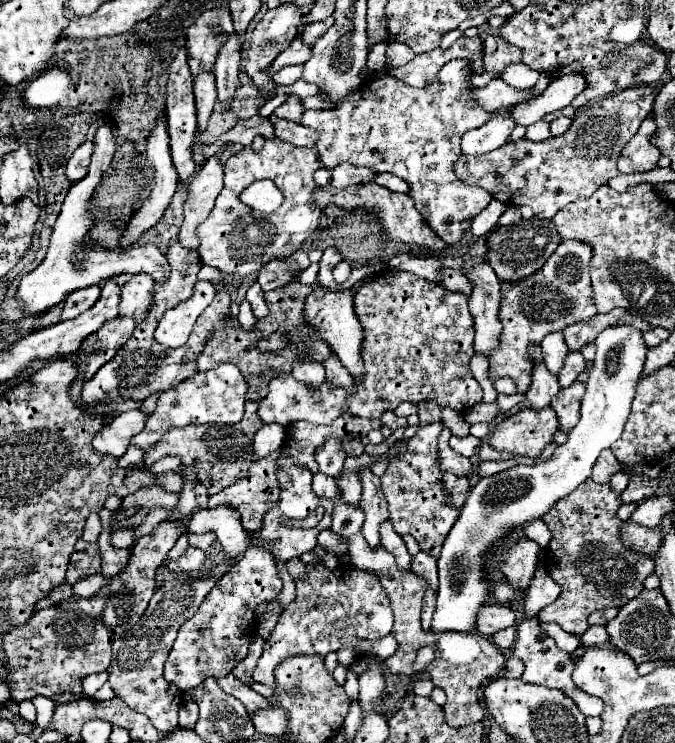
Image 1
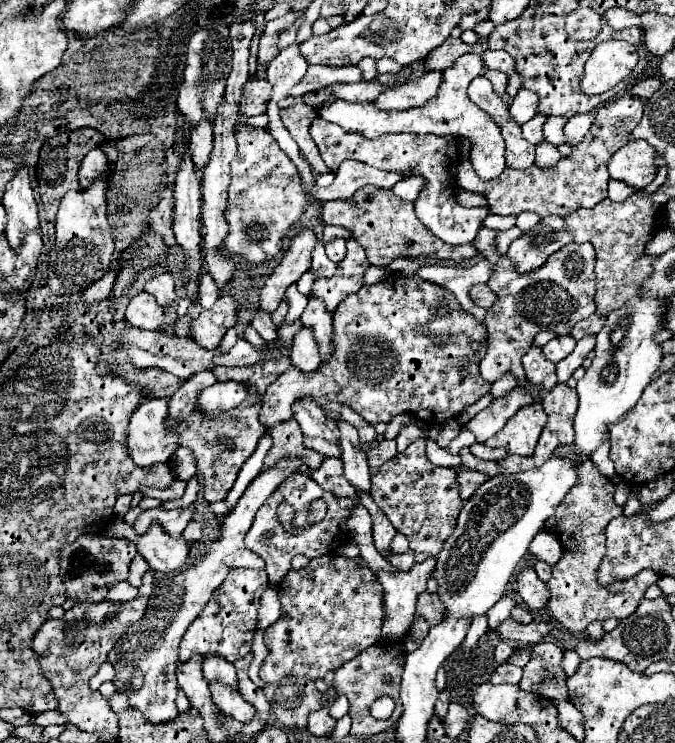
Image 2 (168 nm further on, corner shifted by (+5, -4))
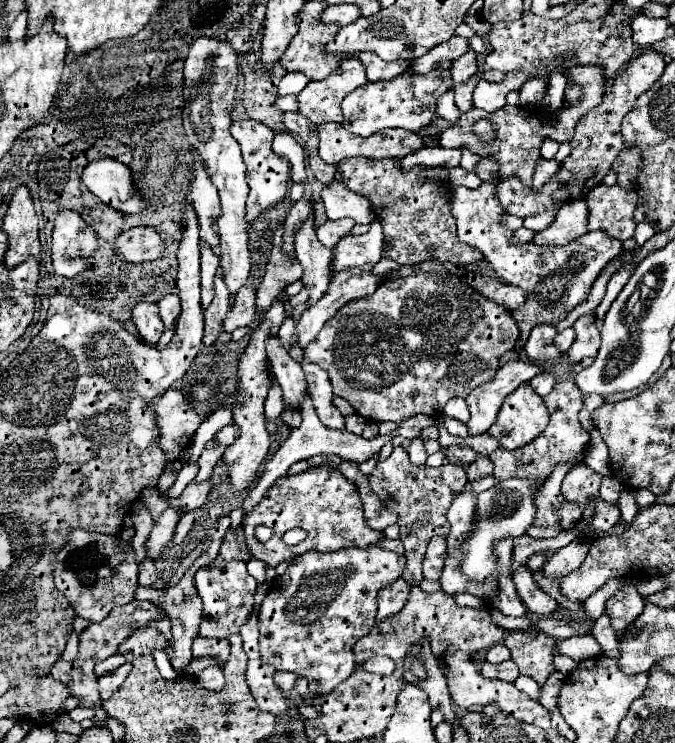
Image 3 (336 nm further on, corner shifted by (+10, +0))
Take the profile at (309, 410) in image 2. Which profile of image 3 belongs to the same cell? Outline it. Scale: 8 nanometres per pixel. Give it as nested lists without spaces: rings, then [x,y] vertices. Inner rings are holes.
[[[278,334],[268,336],[266,340],[266,354],[272,360],[272,370],[282,386],[284,392],[284,406],[298,410],[304,396],[308,394],[306,388],[306,374],[302,366],[288,354],[288,350],[282,346]]]

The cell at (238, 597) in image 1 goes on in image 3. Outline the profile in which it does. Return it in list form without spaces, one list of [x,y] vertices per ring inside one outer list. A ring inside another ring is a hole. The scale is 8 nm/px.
[[[216,558],[212,566],[204,566],[196,572],[196,590],[202,598],[202,624],[200,636],[202,638],[230,638],[238,634],[242,624],[252,614],[254,608],[254,594],[256,594],[256,580],[246,572],[246,564],[238,560],[222,560]]]

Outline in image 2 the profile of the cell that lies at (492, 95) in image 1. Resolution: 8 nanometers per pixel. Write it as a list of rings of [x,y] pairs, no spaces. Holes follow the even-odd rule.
[[[459,58],[455,60],[455,66],[449,66],[443,70],[443,82],[439,88],[439,94],[431,98],[431,102],[425,102],[421,108],[411,110],[379,110],[373,102],[345,102],[339,100],[323,110],[319,110],[319,116],[339,124],[345,132],[355,132],[365,138],[377,138],[389,132],[409,132],[409,134],[435,134],[435,136],[465,136],[473,142],[475,154],[473,154],[473,168],[483,180],[497,178],[501,170],[505,170],[505,142],[500,128],[496,122],[487,116],[479,106],[471,102],[467,96],[469,86],[469,70],[459,70]]]

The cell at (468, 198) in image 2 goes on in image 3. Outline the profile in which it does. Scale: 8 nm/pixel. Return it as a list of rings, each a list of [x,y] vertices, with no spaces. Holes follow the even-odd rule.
[[[496,180],[482,182],[476,190],[454,186],[448,202],[452,208],[452,216],[458,222],[458,240],[476,246],[502,282],[514,284],[526,292],[524,304],[518,310],[510,312],[520,330],[514,350],[520,350],[534,326],[558,322],[562,316],[570,314],[578,304],[582,304],[588,298],[594,280],[608,264],[608,260],[622,252],[622,244],[614,238],[608,238],[606,232],[596,230],[586,232],[584,236],[576,238],[566,246],[534,246],[530,242],[512,246],[508,242],[512,230],[500,224],[504,210],[502,206],[498,206],[498,200],[494,198],[494,182]]]

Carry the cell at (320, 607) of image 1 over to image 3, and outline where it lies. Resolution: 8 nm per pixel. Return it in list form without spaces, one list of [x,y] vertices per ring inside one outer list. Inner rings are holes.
[[[370,546],[336,552],[306,552],[296,556],[294,562],[296,564],[292,564],[282,576],[276,576],[270,582],[268,594],[260,606],[260,656],[264,664],[274,666],[276,670],[290,670],[296,676],[306,678],[308,684],[316,684],[316,694],[328,694],[354,672],[356,660],[352,648],[374,626],[376,594],[402,574],[402,556]]]

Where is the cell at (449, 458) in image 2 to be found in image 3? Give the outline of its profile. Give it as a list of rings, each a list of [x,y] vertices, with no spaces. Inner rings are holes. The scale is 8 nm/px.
[[[414,438],[410,448],[408,448],[408,454],[410,454],[410,462],[412,464],[424,464],[428,454],[426,454],[426,448],[424,448],[424,440],[422,438]]]

